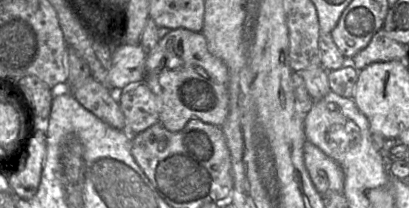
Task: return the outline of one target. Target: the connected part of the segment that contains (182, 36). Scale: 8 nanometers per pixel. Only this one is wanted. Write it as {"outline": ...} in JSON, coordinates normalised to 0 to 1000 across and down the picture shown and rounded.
{"outline":[[[445,130],[418,139],[386,192],[374,236],[359,240],[352,389],[381,457],[391,500],[389,587],[418,635],[445,625],[467,567],[540,611],[560,534],[557,385],[560,346],[553,308],[516,255],[494,154]]]}

